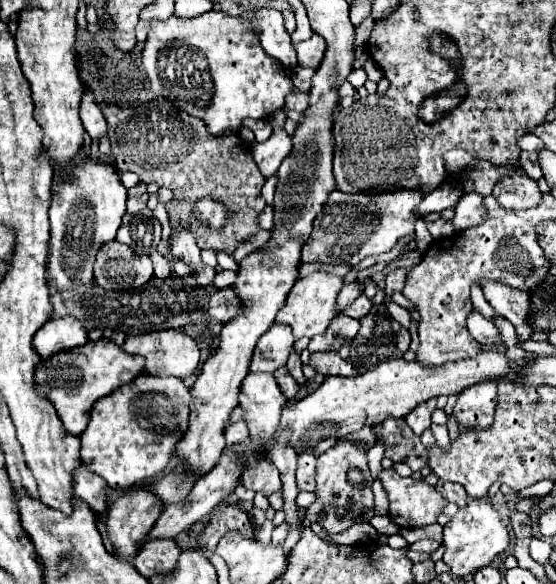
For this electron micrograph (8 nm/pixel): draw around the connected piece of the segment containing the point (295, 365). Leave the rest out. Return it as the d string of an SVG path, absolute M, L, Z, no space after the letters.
M296 352L290 354L286 368L290 370L290 374L292 374L292 378L298 382L298 386L304 386L304 384L306 384L306 378L304 378L304 374L302 374L302 362L300 362L300 356L298 356Z

